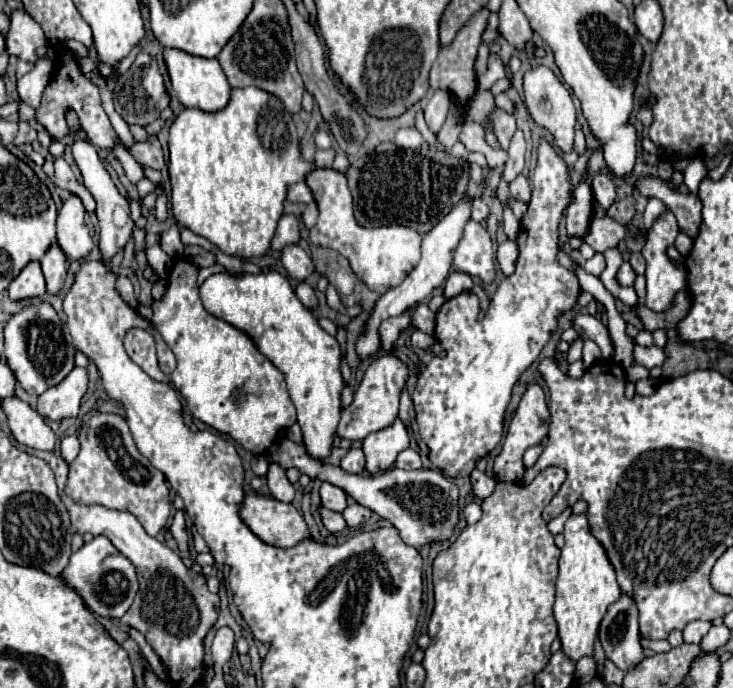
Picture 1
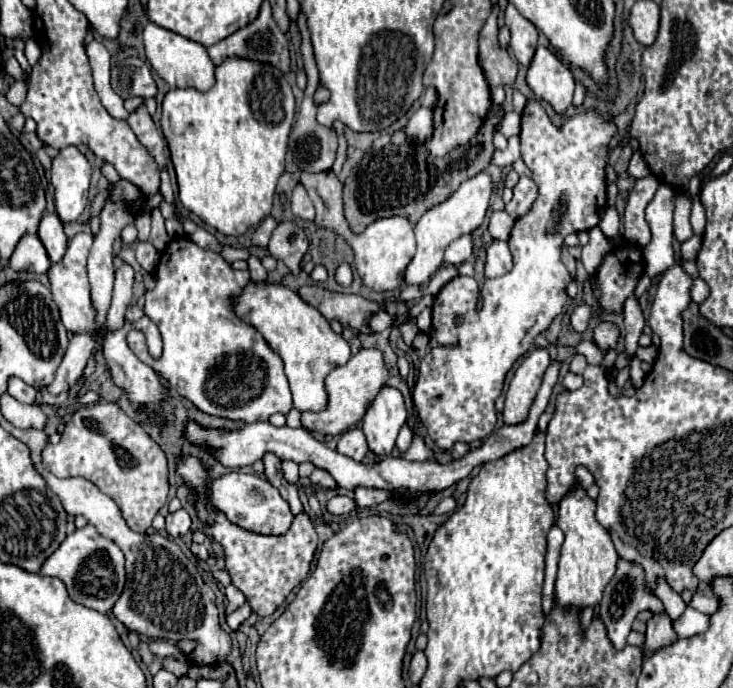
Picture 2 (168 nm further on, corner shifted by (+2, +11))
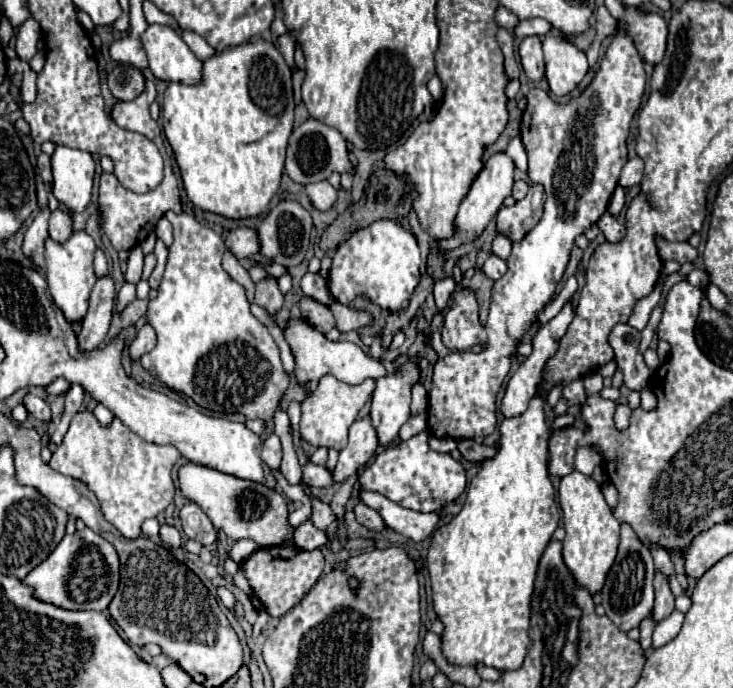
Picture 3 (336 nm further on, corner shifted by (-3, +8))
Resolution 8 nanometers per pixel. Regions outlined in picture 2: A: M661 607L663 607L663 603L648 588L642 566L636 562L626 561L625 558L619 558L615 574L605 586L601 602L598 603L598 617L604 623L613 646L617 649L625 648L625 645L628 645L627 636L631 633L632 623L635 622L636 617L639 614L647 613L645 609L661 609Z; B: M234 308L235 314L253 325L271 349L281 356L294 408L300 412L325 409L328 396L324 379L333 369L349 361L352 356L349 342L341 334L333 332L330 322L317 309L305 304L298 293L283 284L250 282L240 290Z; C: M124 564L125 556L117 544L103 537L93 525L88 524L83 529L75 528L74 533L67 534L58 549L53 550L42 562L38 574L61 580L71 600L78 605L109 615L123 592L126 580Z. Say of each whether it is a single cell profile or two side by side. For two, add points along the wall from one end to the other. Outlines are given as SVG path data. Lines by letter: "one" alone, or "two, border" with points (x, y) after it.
A: one
B: one
C: one

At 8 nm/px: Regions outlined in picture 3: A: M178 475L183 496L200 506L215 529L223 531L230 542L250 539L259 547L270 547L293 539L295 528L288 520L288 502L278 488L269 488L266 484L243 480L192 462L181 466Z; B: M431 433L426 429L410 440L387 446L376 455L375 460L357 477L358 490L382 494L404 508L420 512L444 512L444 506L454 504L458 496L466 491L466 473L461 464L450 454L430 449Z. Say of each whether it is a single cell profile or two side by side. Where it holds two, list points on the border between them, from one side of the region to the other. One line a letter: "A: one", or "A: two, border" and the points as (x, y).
A: one
B: one

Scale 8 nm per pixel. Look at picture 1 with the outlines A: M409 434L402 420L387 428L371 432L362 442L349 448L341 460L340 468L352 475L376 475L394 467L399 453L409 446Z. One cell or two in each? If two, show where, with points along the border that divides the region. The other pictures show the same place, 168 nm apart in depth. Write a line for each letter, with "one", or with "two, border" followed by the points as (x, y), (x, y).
A: two, border (360, 443), (365, 459), (364, 469), (366, 472)

